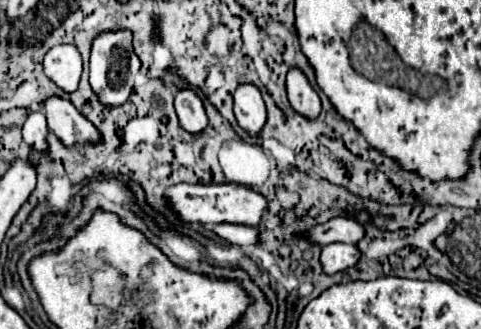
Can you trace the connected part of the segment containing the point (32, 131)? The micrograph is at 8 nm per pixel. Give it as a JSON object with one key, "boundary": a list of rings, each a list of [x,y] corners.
{"boundary":[[[33,112],[29,114],[29,118],[23,124],[23,140],[35,148],[35,150],[45,150],[47,142],[45,142],[45,134],[47,134],[47,122],[45,122],[45,114],[43,112]]]}

